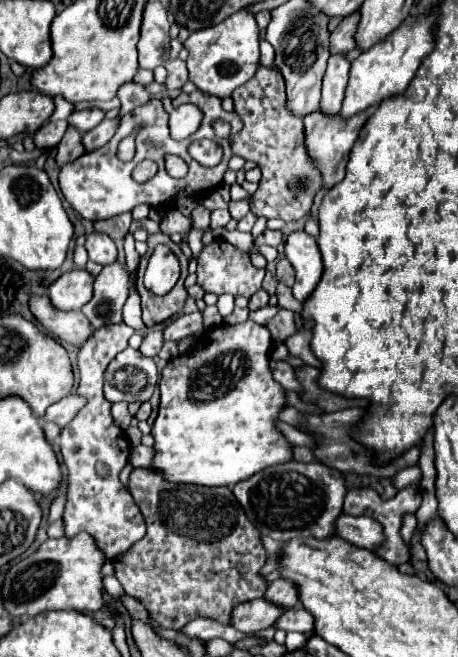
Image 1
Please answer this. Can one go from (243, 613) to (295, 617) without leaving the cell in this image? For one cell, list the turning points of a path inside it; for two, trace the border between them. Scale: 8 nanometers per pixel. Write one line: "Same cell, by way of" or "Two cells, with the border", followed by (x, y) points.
Two cells, with the border (272, 628), (274, 622), (278, 620), (278, 618), (282, 615), (282, 612), (285, 612), (285, 609)

